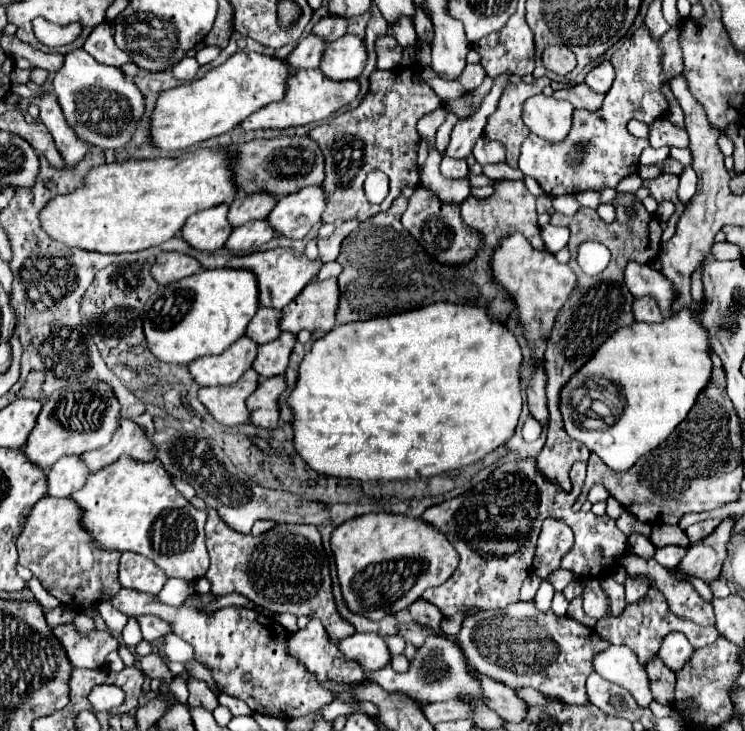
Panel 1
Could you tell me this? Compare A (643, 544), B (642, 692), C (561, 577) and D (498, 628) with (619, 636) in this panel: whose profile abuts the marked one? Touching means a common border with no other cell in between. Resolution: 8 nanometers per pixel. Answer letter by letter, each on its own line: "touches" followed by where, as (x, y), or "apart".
A: apart
B: touches (630, 649)
C: apart
D: touches (601, 637)

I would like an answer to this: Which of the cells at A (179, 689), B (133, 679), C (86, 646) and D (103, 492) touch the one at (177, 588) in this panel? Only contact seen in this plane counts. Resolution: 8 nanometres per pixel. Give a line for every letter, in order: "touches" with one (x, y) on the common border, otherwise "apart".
A: apart
B: apart
C: apart
D: touches (182, 579)

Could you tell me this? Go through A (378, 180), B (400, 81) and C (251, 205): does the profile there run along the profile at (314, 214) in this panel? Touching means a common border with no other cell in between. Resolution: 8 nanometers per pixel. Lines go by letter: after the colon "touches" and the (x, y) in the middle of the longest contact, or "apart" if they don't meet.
A: apart
B: touches (326, 202)
C: touches (272, 208)

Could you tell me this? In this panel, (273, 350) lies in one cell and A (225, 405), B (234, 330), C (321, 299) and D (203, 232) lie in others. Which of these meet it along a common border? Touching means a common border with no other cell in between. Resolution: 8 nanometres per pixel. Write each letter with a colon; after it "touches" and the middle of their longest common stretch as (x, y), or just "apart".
A: touches (256, 373)
B: apart
C: touches (289, 331)
D: apart

